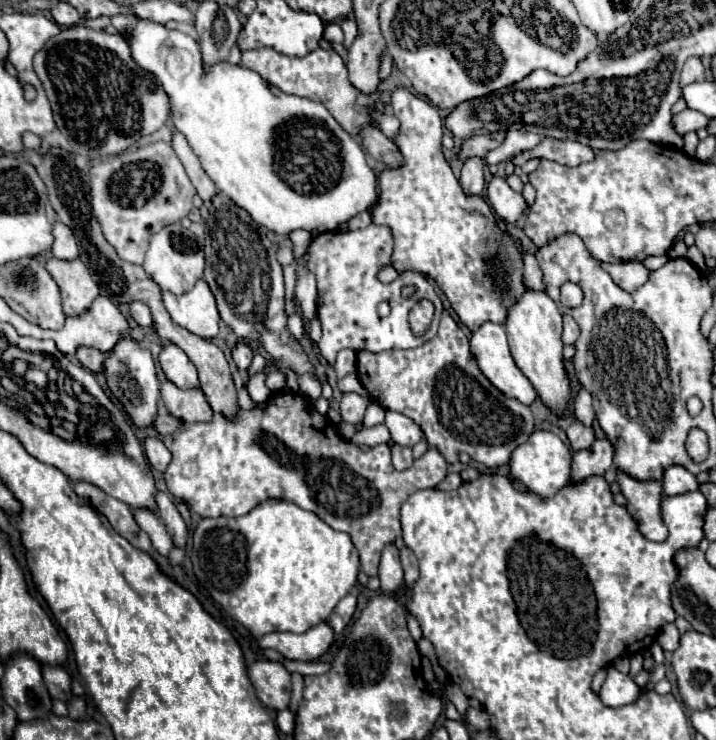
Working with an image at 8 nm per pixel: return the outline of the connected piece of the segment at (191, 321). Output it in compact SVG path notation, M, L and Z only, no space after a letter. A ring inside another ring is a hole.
M200 279L194 289L184 295L174 295L166 291L164 305L172 321L188 329L190 333L204 339L214 339L218 335L220 315L216 309L214 295L210 293L210 287L204 279Z

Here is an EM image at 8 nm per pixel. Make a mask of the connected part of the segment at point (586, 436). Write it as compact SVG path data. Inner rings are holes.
M574 421L574 423L566 429L566 435L568 435L568 441L570 441L572 451L588 449L588 447L594 443L594 431L592 431L592 427L586 429L584 425L578 425L578 421Z

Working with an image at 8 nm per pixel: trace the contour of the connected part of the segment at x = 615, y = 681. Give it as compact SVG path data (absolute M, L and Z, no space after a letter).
M612 665L606 669L606 679L600 689L600 699L606 707L630 705L638 699L640 687L628 675L616 671Z

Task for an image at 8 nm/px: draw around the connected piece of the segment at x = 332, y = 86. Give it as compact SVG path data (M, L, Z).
M270 47L246 49L246 51L242 51L242 65L260 73L270 85L278 87L284 93L308 97L312 101L322 103L334 115L334 119L352 135L358 135L360 125L364 125L366 121L372 123L366 113L366 107L374 105L380 111L384 109L378 93L372 93L370 97L366 97L366 95L358 93L358 89L354 89L354 85L350 85L348 69L346 69L342 57L334 49L316 49L304 57L288 57Z

